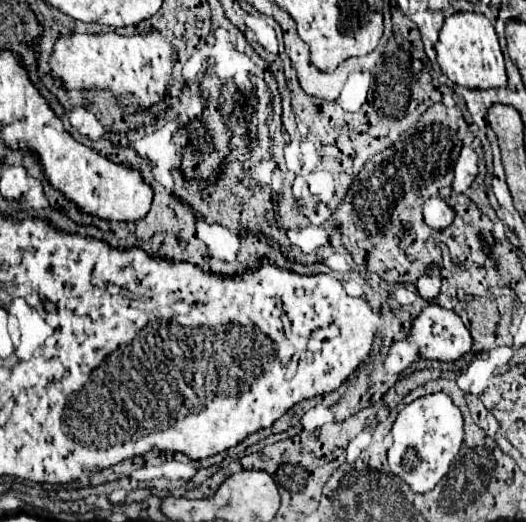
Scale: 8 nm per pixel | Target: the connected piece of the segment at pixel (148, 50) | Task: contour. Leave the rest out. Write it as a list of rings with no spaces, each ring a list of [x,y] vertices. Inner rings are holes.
[[[149,29],[143,33],[135,33],[131,37],[119,33],[71,33],[69,37],[61,35],[49,57],[49,75],[55,77],[67,91],[105,91],[109,89],[117,103],[121,105],[123,113],[139,113],[151,109],[153,105],[161,103],[167,97],[171,87],[171,73],[175,65],[175,49],[173,43],[159,31]]]

